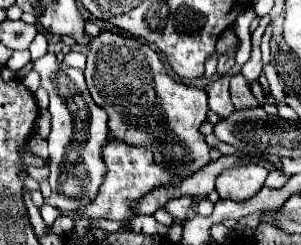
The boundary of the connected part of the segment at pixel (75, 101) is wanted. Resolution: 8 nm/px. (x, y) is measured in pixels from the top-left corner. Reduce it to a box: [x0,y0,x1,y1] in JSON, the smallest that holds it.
[33,53,109,213]

